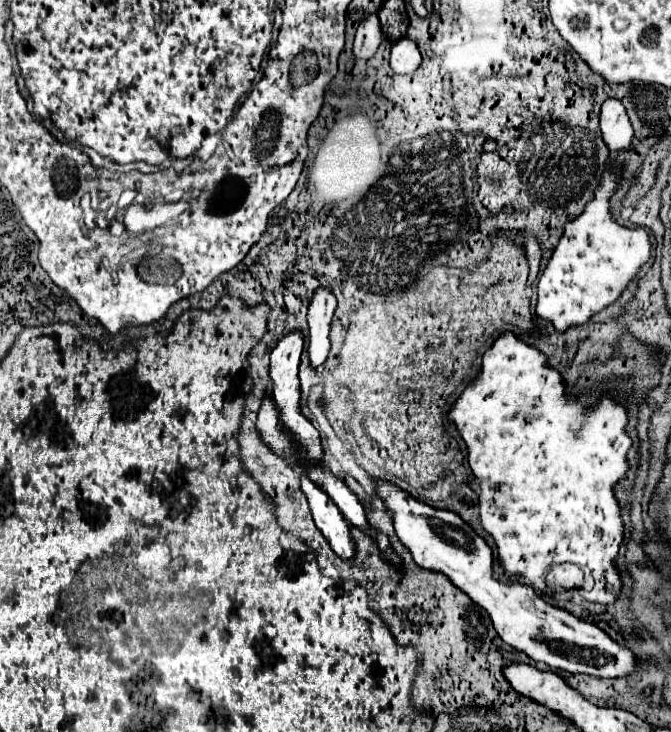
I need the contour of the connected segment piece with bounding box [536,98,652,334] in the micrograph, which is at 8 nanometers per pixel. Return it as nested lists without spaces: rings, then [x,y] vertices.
[[[610,98],[602,104],[600,130],[610,150],[600,184],[594,190],[594,198],[584,206],[584,212],[564,224],[564,234],[538,280],[536,318],[552,322],[558,334],[588,322],[594,314],[612,306],[628,288],[628,284],[636,280],[640,268],[652,258],[648,230],[640,226],[626,228],[618,224],[610,210],[610,198],[618,192],[622,172],[626,170],[626,154],[634,150],[634,130],[620,100]]]

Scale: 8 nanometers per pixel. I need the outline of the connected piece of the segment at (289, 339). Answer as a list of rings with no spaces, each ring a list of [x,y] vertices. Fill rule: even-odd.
[[[294,332],[284,336],[276,348],[272,350],[270,358],[270,380],[272,380],[272,392],[274,392],[274,400],[278,400],[278,408],[282,410],[282,424],[286,424],[286,428],[290,428],[290,432],[294,432],[294,436],[298,436],[298,444],[302,444],[302,452],[306,452],[306,460],[322,460],[324,464],[324,450],[320,444],[320,432],[312,426],[312,422],[302,414],[300,410],[300,380],[298,380],[298,364],[300,364],[300,354],[302,354],[302,334]]]

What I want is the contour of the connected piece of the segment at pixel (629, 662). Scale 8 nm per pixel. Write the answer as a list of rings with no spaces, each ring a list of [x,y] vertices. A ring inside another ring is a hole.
[[[374,480],[376,498],[382,500],[386,512],[392,514],[394,530],[400,542],[410,550],[414,562],[450,576],[452,584],[462,588],[478,606],[482,606],[498,632],[498,636],[512,648],[528,654],[534,662],[544,662],[554,670],[572,674],[588,674],[596,678],[622,678],[638,668],[636,654],[612,640],[604,630],[590,622],[582,622],[566,610],[544,602],[530,586],[520,582],[502,584],[492,578],[492,550],[490,546],[450,510],[438,510],[410,496],[390,480]]]

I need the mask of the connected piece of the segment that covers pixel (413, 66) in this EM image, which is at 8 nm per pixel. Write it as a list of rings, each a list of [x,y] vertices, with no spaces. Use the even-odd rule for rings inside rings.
[[[402,38],[398,40],[394,46],[392,46],[392,56],[390,56],[390,68],[404,76],[404,74],[412,74],[414,70],[418,70],[422,62],[422,56],[418,52],[418,46],[416,42],[408,40],[408,38]]]

